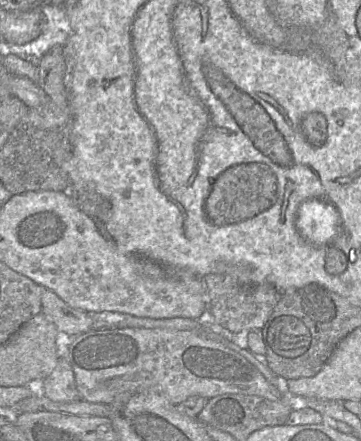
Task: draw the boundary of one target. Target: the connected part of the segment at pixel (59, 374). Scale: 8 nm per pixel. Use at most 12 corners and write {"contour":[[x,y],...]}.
{"contour":[[68,354],[44,379],[55,402],[81,399]]}

